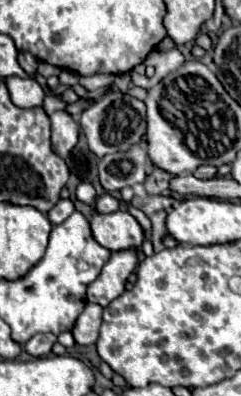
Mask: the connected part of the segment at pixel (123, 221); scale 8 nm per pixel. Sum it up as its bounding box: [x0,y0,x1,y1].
[89,210,145,252]

